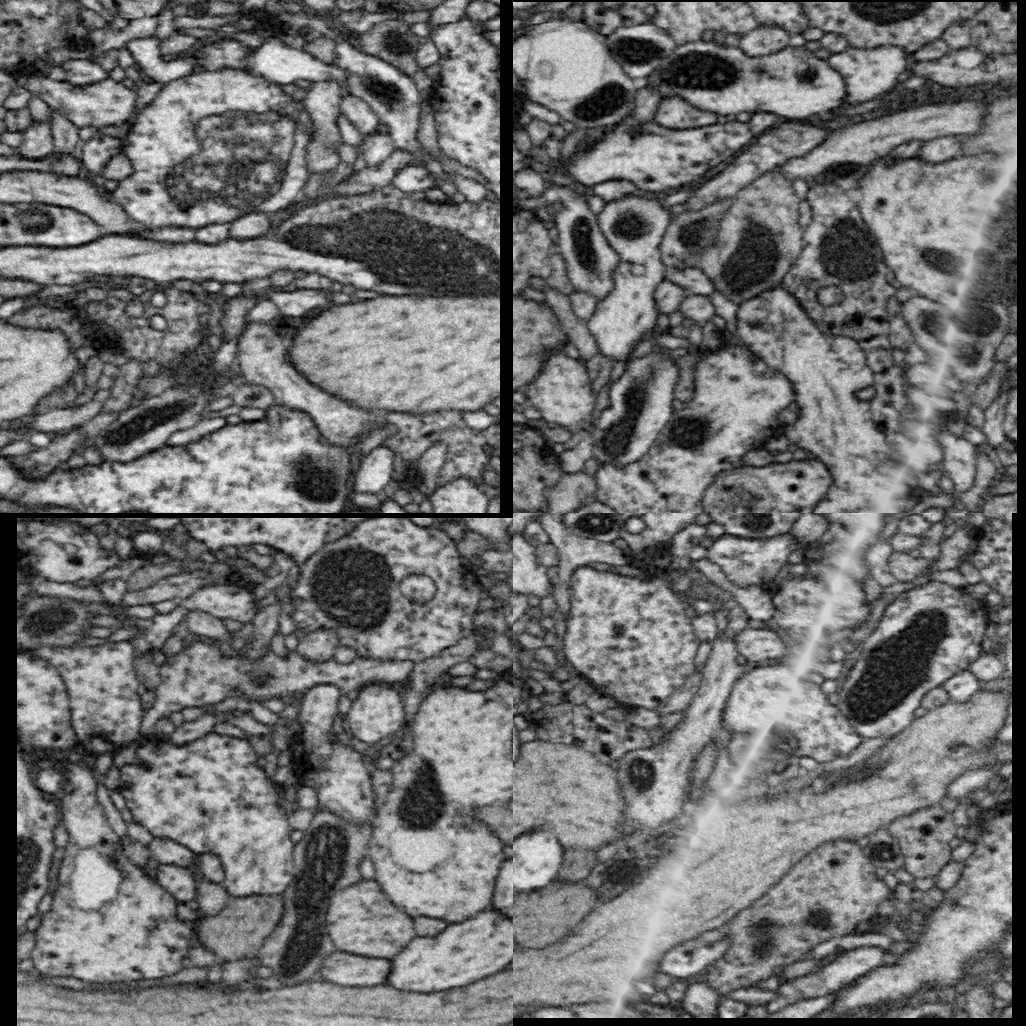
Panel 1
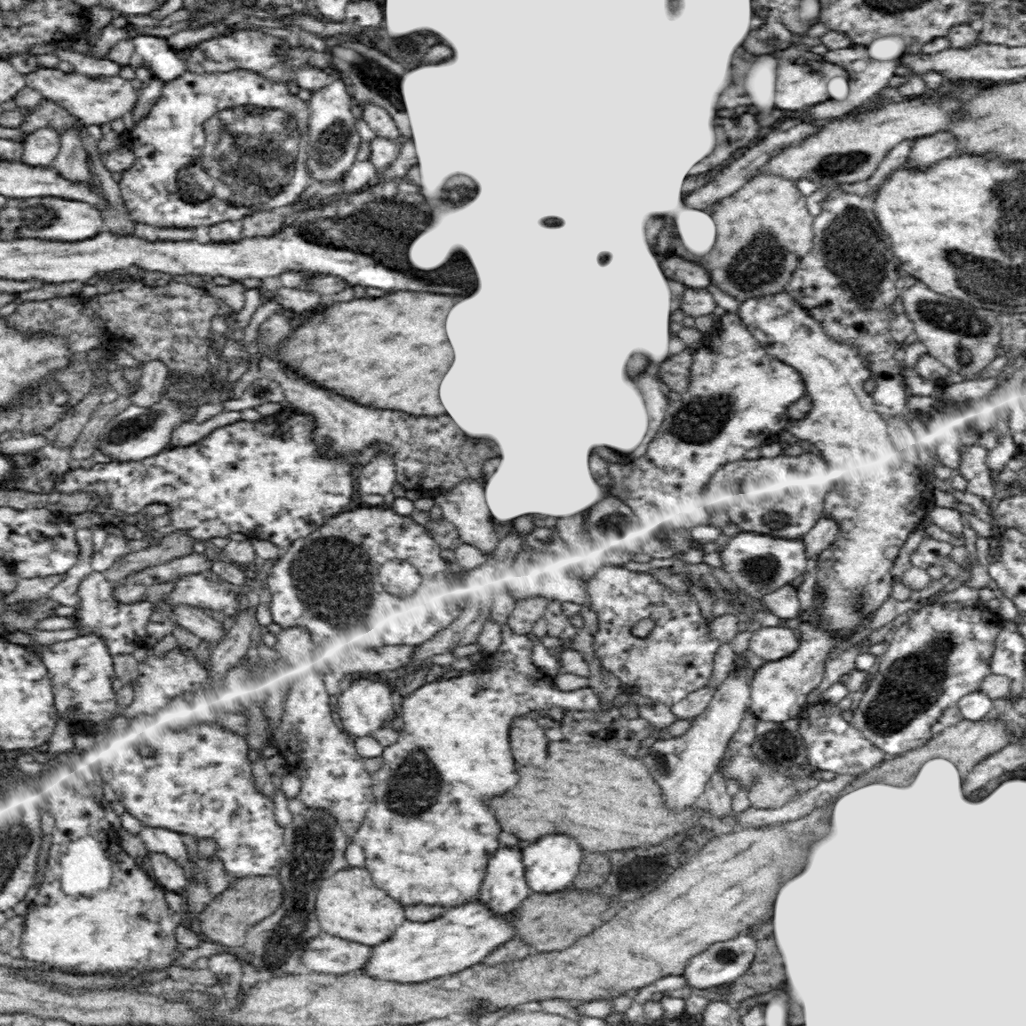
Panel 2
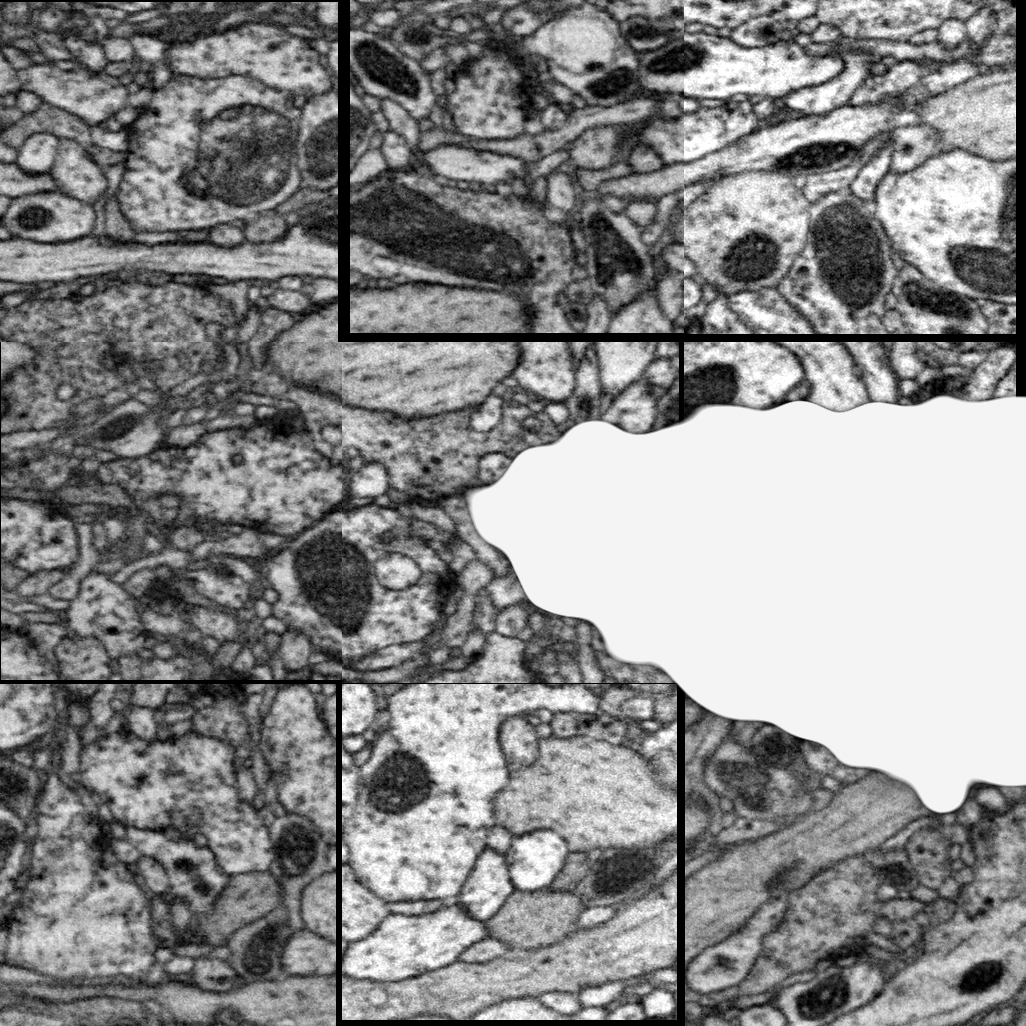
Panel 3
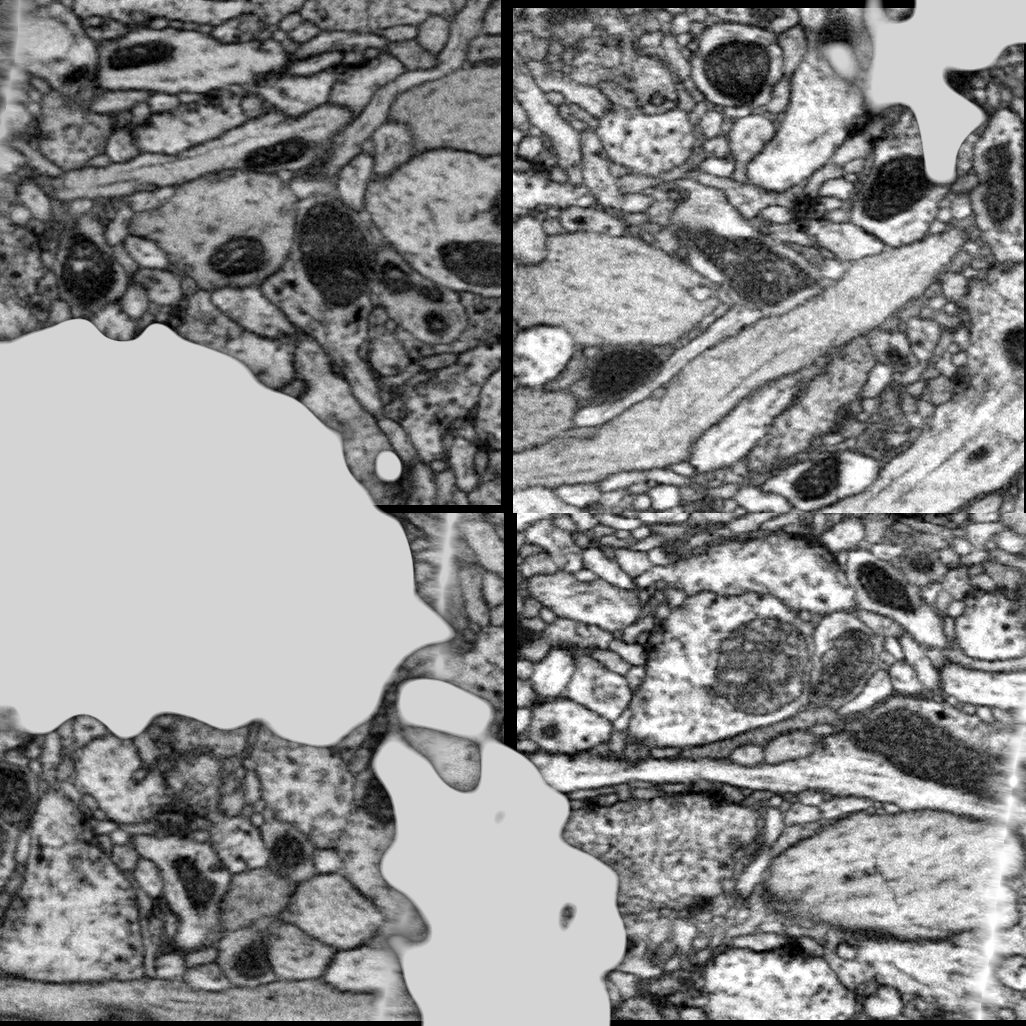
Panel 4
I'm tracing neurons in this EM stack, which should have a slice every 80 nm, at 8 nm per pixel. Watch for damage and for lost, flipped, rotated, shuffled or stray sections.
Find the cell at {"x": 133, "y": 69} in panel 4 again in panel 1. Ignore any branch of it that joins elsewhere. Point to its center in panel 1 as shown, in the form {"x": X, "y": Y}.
{"x": 793, "y": 83}

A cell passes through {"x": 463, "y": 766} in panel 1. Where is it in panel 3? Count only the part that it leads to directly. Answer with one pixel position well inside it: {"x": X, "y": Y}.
{"x": 421, "y": 817}

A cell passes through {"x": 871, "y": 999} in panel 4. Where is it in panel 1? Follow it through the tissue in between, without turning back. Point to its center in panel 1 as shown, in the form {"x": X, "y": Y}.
{"x": 373, "y": 472}

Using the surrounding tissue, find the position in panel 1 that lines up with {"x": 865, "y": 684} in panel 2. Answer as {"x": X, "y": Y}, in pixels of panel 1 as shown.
{"x": 848, "y": 670}

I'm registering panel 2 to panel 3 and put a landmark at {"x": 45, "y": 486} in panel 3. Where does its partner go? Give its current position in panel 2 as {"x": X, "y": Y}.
{"x": 40, "y": 492}

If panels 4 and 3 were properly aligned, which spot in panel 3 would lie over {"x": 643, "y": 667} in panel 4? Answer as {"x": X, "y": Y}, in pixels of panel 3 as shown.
{"x": 122, "y": 156}

